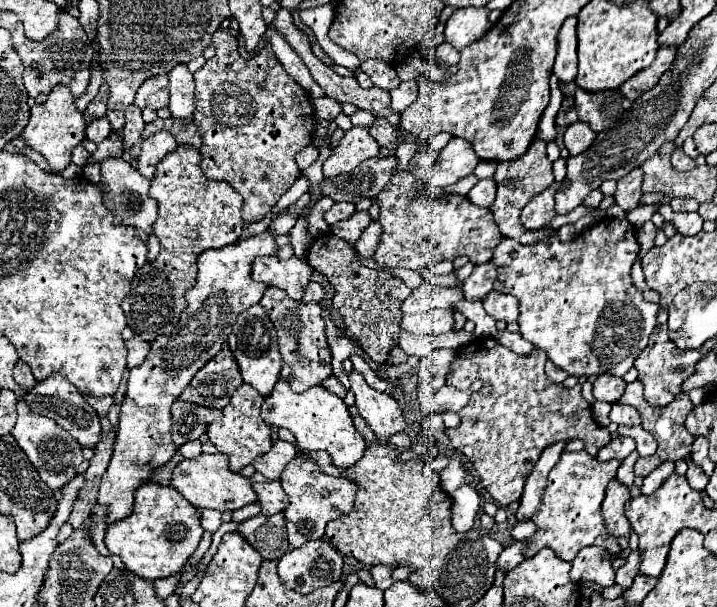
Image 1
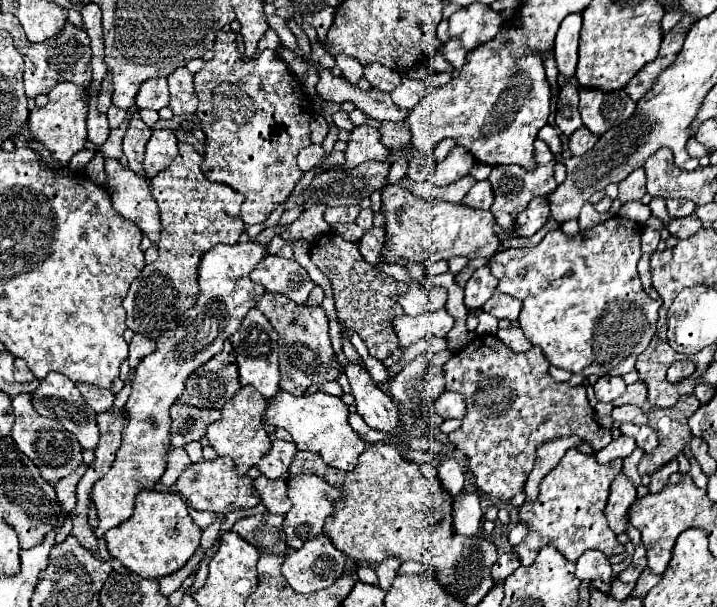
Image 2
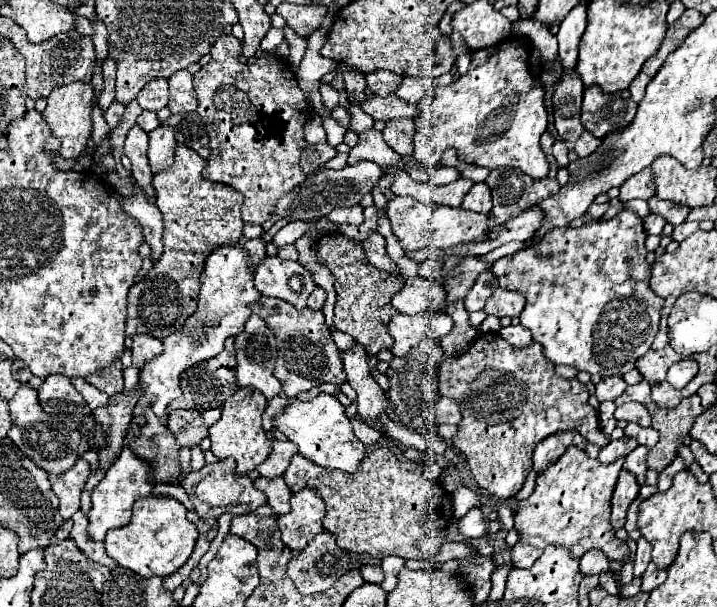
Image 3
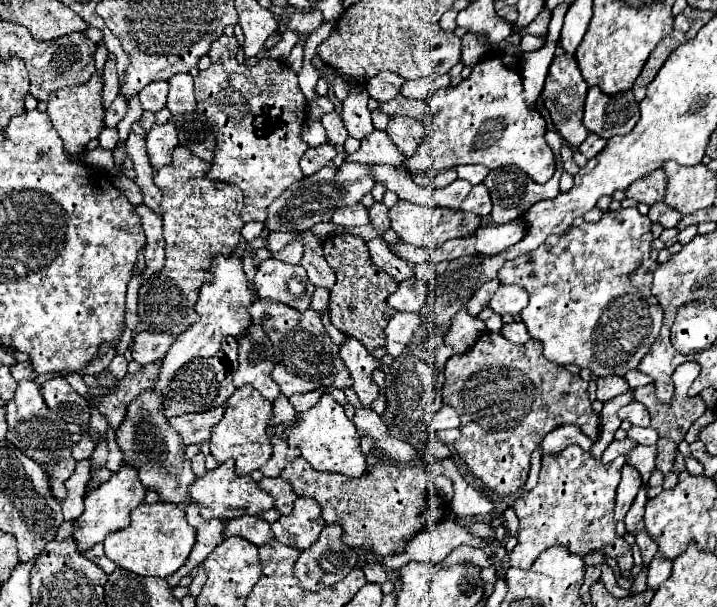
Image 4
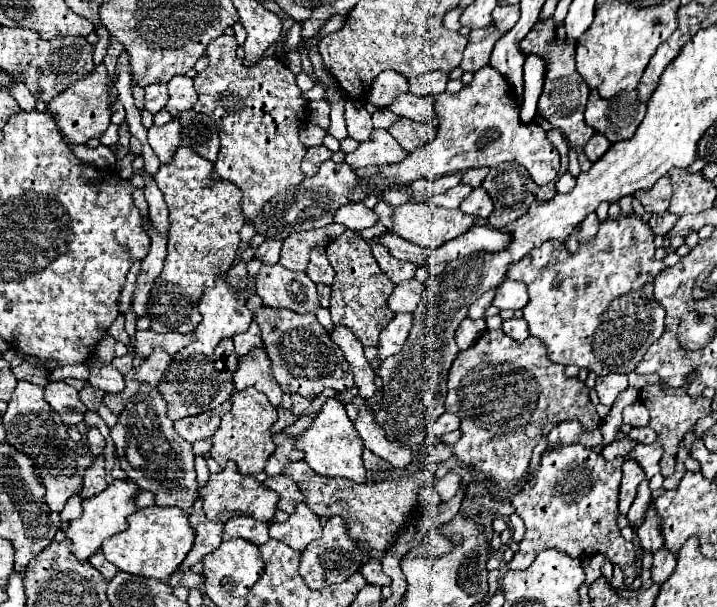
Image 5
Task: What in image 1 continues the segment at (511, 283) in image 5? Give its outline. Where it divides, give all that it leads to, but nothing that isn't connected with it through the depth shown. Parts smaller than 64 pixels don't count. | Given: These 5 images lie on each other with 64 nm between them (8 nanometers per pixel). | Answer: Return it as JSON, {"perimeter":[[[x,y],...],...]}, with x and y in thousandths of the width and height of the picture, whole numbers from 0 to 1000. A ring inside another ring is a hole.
{"perimeter":[[[686,478],[675,494],[675,511],[692,527],[703,527],[703,530],[722,527],[722,494],[717,488],[709,488],[692,478]]]}

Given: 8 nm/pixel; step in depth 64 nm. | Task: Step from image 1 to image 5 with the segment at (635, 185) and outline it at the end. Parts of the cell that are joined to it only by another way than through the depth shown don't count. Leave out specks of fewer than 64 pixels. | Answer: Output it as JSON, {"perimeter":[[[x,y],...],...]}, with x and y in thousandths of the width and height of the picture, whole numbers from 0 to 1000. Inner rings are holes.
{"perimeter":[[[926,290],[921,293],[912,310],[907,310],[904,316],[887,316],[884,320],[895,339],[901,343],[904,353],[923,353],[932,346],[932,336],[934,336],[934,323],[937,323],[937,303],[934,303],[934,293]]]}

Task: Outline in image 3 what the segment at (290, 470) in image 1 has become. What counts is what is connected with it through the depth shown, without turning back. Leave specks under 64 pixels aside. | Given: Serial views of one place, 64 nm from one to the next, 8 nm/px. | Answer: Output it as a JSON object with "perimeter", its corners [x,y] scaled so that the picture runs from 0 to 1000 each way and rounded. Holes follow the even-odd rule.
{"perimeter":[[[435,804],[407,814],[404,830],[404,847],[388,850],[388,873],[393,880],[391,886],[402,903],[421,906],[444,876],[452,873],[449,853],[455,847],[455,834]]]}

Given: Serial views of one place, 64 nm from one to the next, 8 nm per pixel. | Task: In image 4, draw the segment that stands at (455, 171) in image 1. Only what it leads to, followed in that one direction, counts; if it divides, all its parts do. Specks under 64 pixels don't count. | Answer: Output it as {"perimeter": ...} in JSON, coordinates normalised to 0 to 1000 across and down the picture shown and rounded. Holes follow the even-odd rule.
{"perimeter":[[[622,280],[622,283],[611,287],[611,290],[603,297],[603,305],[605,310],[619,310],[619,306],[630,303],[636,293],[639,293],[639,290],[636,290],[636,280]]]}

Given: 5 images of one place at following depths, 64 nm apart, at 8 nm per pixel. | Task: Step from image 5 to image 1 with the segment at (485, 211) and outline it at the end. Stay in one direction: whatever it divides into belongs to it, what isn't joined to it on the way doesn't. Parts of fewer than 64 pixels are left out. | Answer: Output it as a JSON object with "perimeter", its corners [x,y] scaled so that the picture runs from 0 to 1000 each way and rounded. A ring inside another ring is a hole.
{"perimeter":[[[678,293],[678,297],[669,297],[653,320],[650,326],[664,336],[664,339],[672,339],[672,343],[681,343],[686,336],[692,323],[692,303],[686,300],[686,293]]]}

